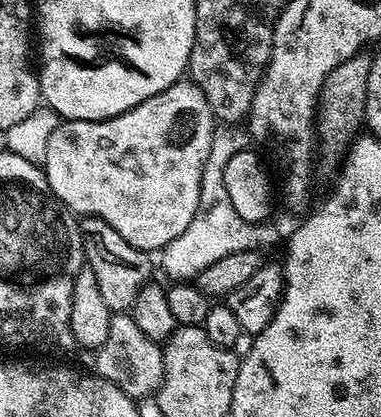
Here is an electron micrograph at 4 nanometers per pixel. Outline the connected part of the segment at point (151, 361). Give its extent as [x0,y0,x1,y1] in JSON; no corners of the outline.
[95,312,164,400]

